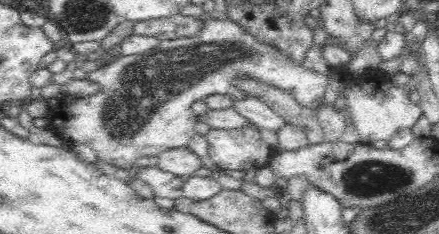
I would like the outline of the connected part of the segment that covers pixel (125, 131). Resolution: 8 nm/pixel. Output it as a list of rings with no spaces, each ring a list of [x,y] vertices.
[[[208,17],[206,20],[202,20],[200,22],[200,32],[198,34],[194,34],[194,36],[184,36],[184,38],[174,38],[174,40],[162,40],[160,41],[152,50],[148,52],[144,52],[144,54],[135,54],[134,56],[118,56],[116,60],[109,61],[110,64],[106,64],[98,69],[86,73],[86,79],[90,80],[90,82],[94,83],[94,85],[98,85],[98,92],[94,92],[94,94],[88,94],[88,96],[84,97],[76,97],[76,100],[72,100],[70,104],[63,105],[65,107],[66,116],[62,118],[62,114],[60,116],[52,116],[51,113],[48,113],[47,118],[49,119],[50,131],[54,131],[60,138],[62,138],[67,143],[71,145],[78,146],[80,144],[85,144],[86,146],[90,146],[92,150],[97,154],[100,161],[107,162],[108,164],[112,164],[112,166],[117,166],[118,168],[123,168],[124,170],[129,170],[134,162],[138,160],[138,158],[144,158],[144,156],[158,156],[160,152],[164,152],[164,150],[168,150],[170,148],[180,148],[186,147],[188,142],[190,142],[190,138],[195,134],[195,120],[193,119],[190,106],[192,106],[192,102],[198,102],[198,100],[204,100],[207,96],[212,94],[226,94],[233,101],[238,100],[241,97],[241,94],[236,87],[234,87],[234,78],[236,76],[249,76],[250,78],[255,78],[258,82],[265,82],[270,86],[275,86],[276,88],[281,88],[286,92],[292,93],[292,96],[303,106],[311,109],[316,109],[316,106],[320,104],[323,100],[324,90],[326,90],[326,84],[328,84],[328,77],[318,72],[314,71],[309,65],[296,65],[284,55],[284,53],[278,52],[278,50],[274,49],[272,46],[268,46],[252,37],[250,33],[244,32],[244,29],[238,25],[238,23],[234,23],[229,21],[228,19],[218,19],[215,17]]]

